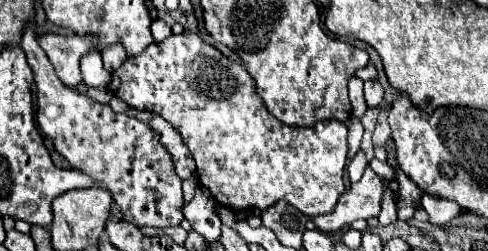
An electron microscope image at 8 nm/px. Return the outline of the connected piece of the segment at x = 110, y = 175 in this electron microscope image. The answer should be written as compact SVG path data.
M25 24L21 48L27 54L27 62L33 68L35 74L35 86L37 86L37 122L41 132L53 140L53 146L59 154L65 156L65 160L79 170L85 170L89 176L101 180L105 188L113 194L114 205L111 210L110 220L118 221L116 213L125 212L125 222L133 222L137 226L177 226L183 220L183 194L181 194L181 178L177 176L171 156L165 150L165 146L159 142L159 134L151 130L147 124L143 124L137 118L131 118L127 114L117 114L107 104L93 102L89 96L79 94L73 88L67 88L57 74L53 72L53 66L49 64L49 58L45 50L39 46L35 36L35 26Z

